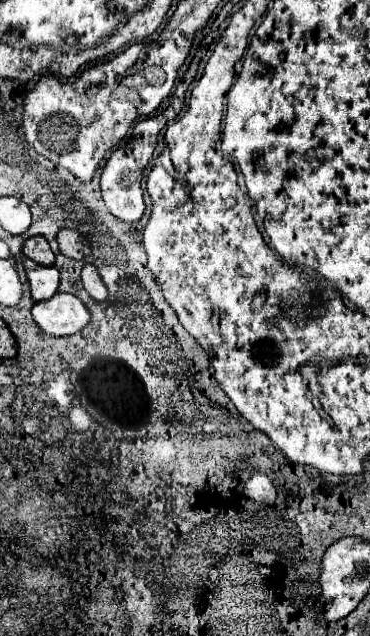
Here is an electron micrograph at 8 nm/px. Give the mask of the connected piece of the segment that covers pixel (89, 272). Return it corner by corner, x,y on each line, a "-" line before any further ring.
87,263
87,265
83,267
83,271
81,271
81,279
83,279
85,291
87,291
95,301
105,301
105,299
107,299
107,295
109,295
109,293
107,293
107,287
105,287
105,283
101,281
101,277
99,277
95,265

